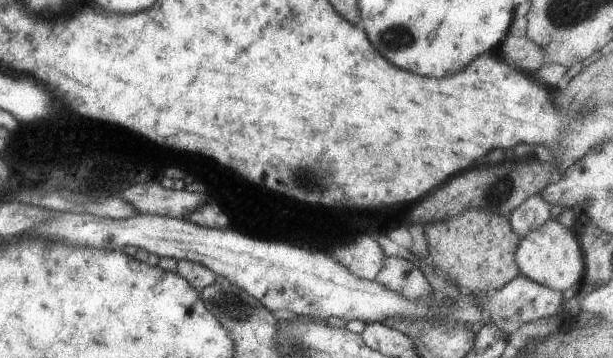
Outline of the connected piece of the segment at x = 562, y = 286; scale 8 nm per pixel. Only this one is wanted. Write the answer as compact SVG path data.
M547 220L541 227L531 230L520 240L515 250L515 261L525 277L563 292L575 283L582 284L585 277L585 262L574 229L568 229L558 220Z

